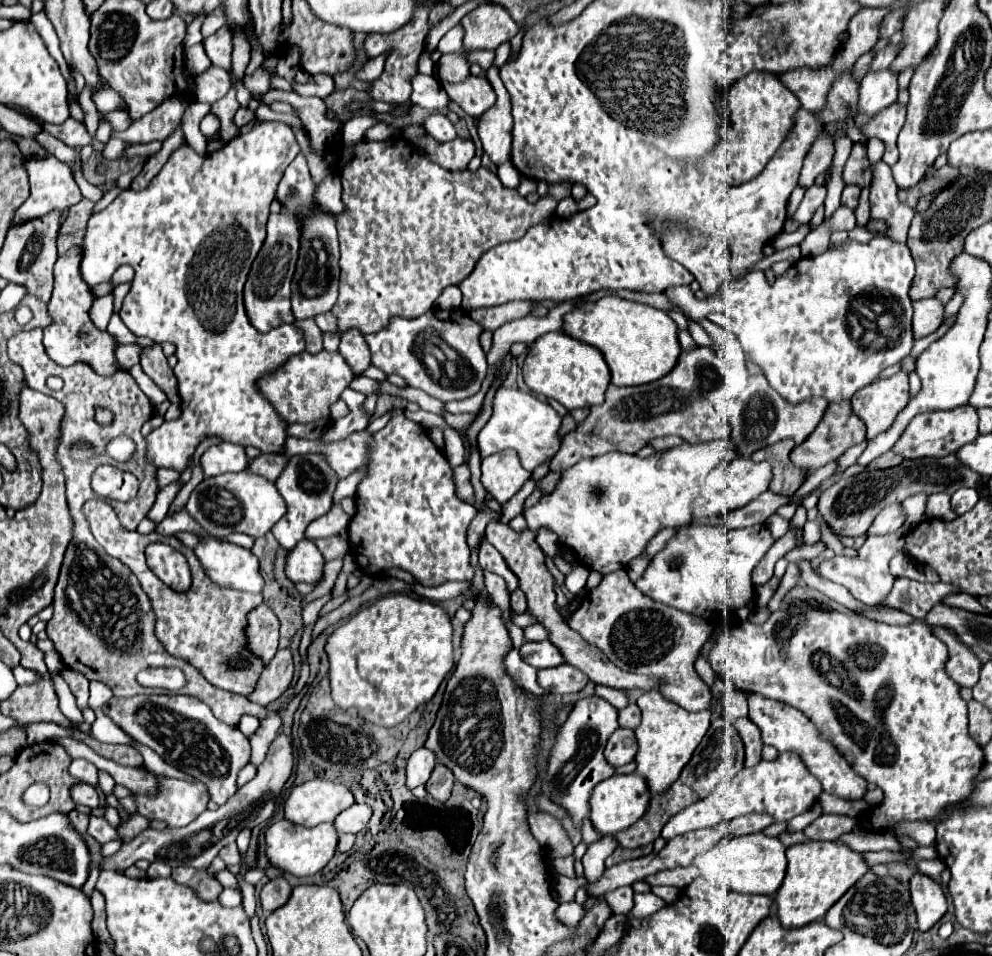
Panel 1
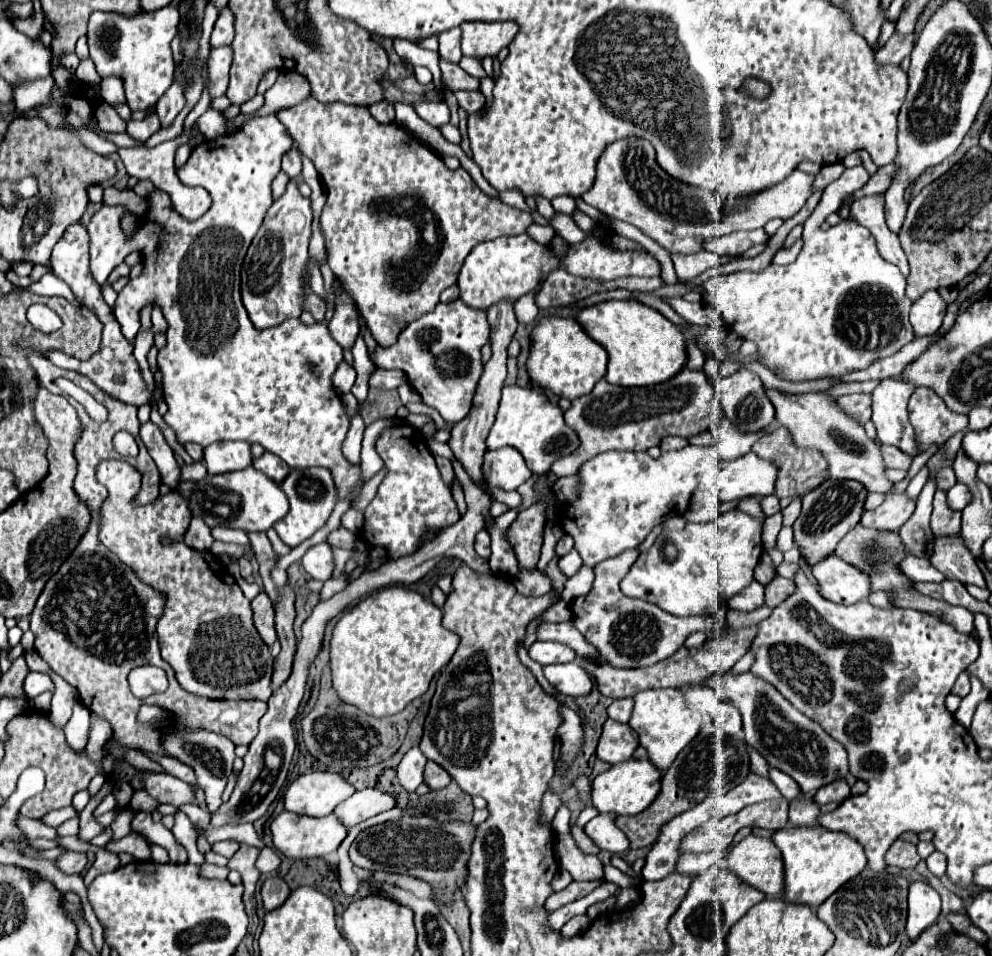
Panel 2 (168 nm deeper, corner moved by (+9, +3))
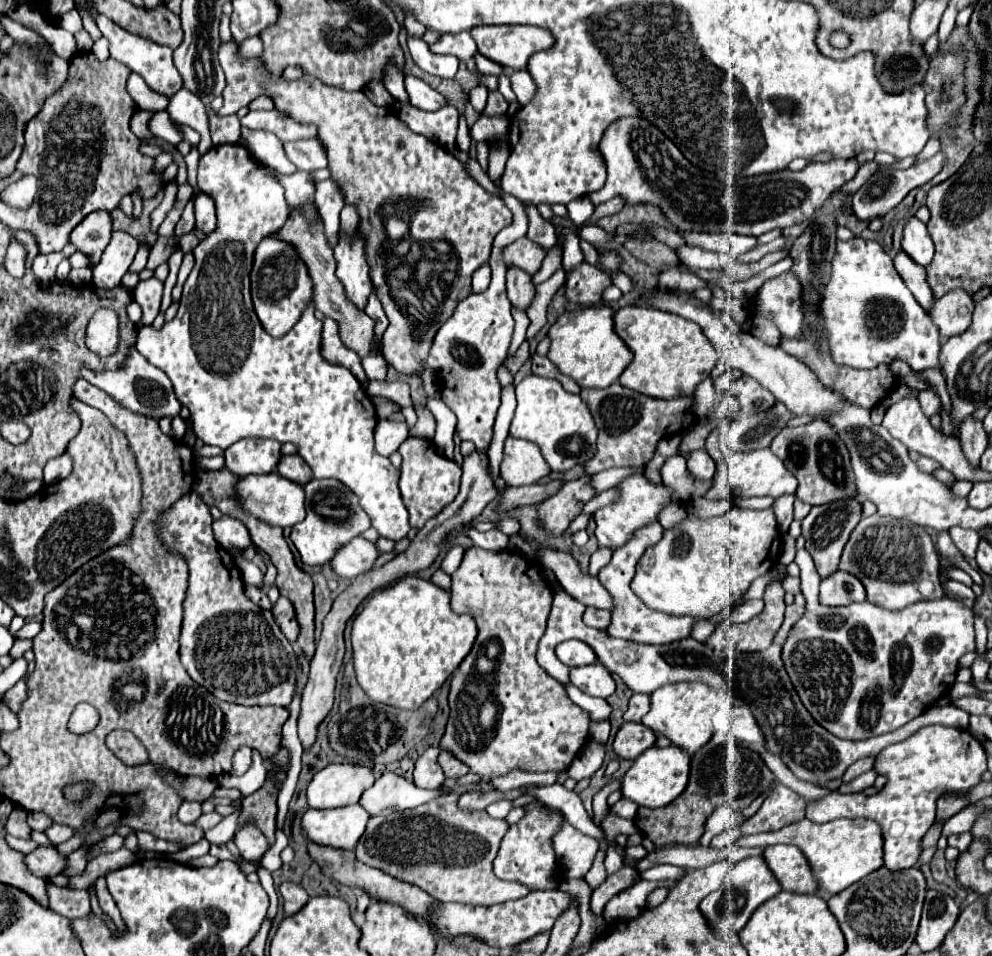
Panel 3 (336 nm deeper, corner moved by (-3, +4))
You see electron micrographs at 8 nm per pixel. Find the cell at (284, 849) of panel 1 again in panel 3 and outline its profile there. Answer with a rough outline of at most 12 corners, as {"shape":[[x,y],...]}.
{"shape":[[361,804],[307,810],[307,838],[353,850],[369,820]]}

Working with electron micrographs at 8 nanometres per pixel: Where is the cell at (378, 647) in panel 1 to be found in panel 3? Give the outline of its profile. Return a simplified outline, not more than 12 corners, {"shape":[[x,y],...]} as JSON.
{"shape":[[405,576],[353,620],[357,682],[415,710],[469,654],[475,620]]}

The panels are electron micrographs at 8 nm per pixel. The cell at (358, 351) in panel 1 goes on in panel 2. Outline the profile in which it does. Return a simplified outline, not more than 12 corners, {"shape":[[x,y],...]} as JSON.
{"shape":[[339,281],[335,315],[329,321],[331,337],[353,349],[359,335],[357,309]]}

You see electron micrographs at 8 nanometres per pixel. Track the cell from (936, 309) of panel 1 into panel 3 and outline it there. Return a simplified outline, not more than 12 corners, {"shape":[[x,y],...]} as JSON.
{"shape":[[965,290],[935,300],[929,316],[943,338],[971,326],[975,302]]}

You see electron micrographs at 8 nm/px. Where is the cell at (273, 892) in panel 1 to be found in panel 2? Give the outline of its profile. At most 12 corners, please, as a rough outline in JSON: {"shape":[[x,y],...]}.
{"shape":[[269,877],[261,885],[265,911],[285,903],[291,889],[281,877]]}

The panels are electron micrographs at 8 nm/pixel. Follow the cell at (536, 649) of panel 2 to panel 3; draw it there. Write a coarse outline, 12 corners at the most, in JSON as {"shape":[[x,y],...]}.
{"shape":[[579,640],[557,646],[557,658],[575,668],[595,664],[597,654]]}

